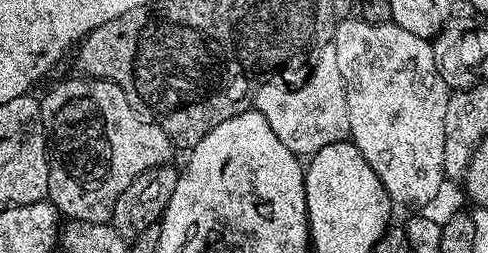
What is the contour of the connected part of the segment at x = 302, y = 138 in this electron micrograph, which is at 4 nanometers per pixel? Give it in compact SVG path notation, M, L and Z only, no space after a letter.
M325 46L316 59L312 76L301 87L291 91L284 83L261 82L254 94L254 107L266 117L270 129L278 133L278 141L298 157L311 157L318 149L349 138L350 116L347 112L346 85L338 69L335 49Z

